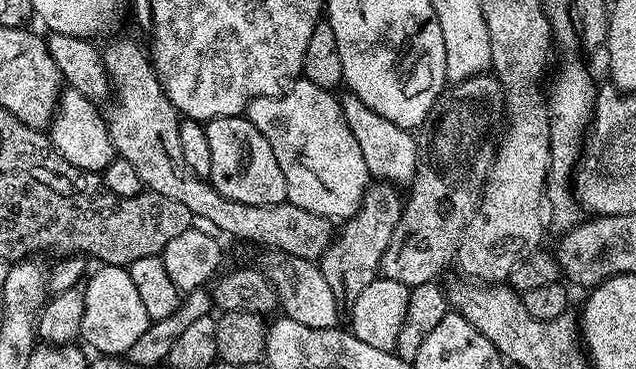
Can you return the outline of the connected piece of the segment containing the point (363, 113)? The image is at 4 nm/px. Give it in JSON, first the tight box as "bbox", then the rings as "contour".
{"bbox":[340,92,420,184],"contour":[[[348,92],[345,95],[340,98],[340,107],[350,132],[354,132],[354,140],[358,140],[358,148],[362,148],[369,175],[373,179],[393,184],[411,183],[416,177],[416,164],[420,160],[420,148],[413,131],[403,130],[398,124],[390,124],[390,120],[386,120],[386,116],[378,116],[374,108],[366,108],[366,104],[362,104],[356,94]]]}

